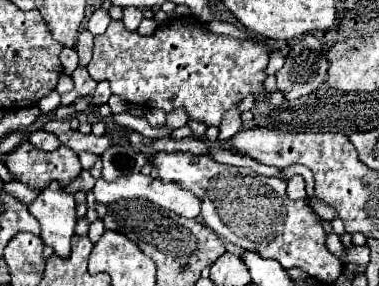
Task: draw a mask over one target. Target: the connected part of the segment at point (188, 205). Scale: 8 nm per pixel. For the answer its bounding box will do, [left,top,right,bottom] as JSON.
[93,173,199,219]

